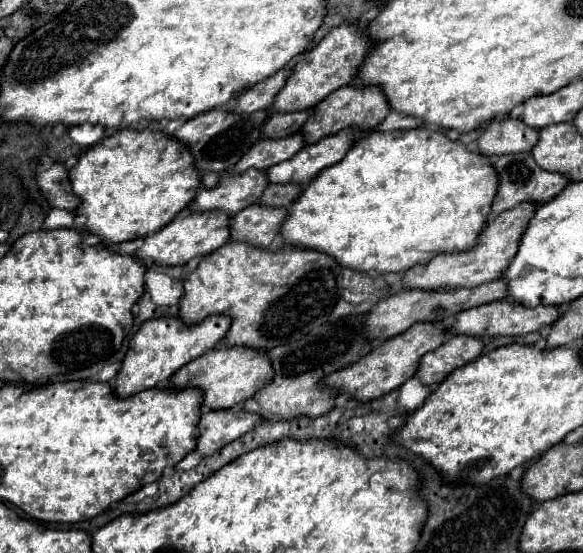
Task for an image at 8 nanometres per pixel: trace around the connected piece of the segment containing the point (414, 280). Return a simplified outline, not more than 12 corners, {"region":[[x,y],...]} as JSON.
{"region":[[535,207],[493,217],[477,245],[401,273],[403,289],[477,287],[515,257]]}

